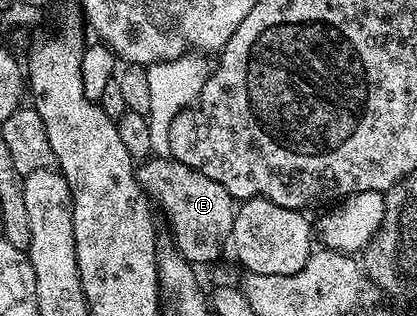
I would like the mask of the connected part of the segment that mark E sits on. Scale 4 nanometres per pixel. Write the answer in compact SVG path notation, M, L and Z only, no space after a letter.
M171 157L143 160L136 167L136 181L148 199L164 210L164 219L172 230L171 242L189 263L212 263L226 251L238 203L218 181L210 181L206 173L198 173L198 169L190 169L190 165L182 165L182 161Z

